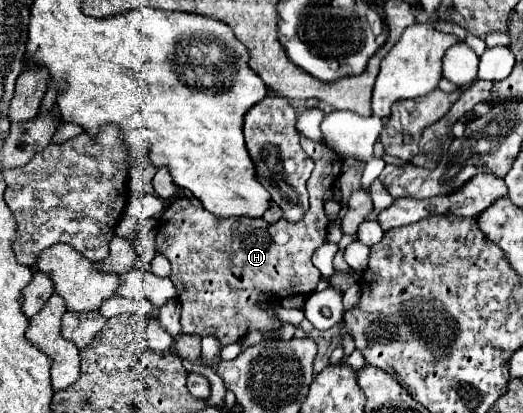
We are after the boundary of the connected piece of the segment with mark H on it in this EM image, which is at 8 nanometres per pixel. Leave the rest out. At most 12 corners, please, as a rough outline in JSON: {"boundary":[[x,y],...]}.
{"boundary":[[341,159],[315,161],[299,223],[219,219],[179,197],[155,249],[183,333],[279,339],[259,295],[309,295]]}

